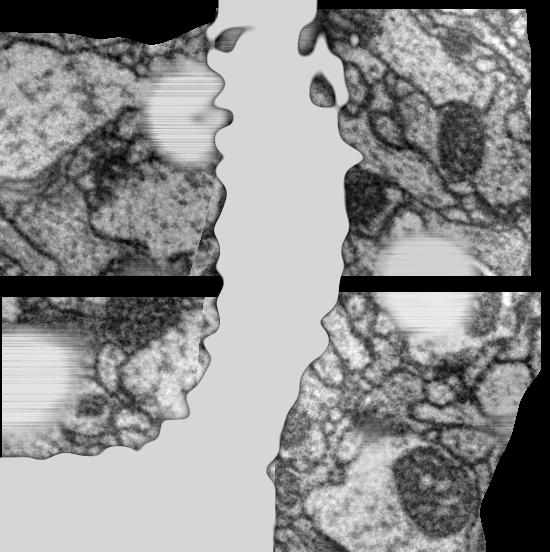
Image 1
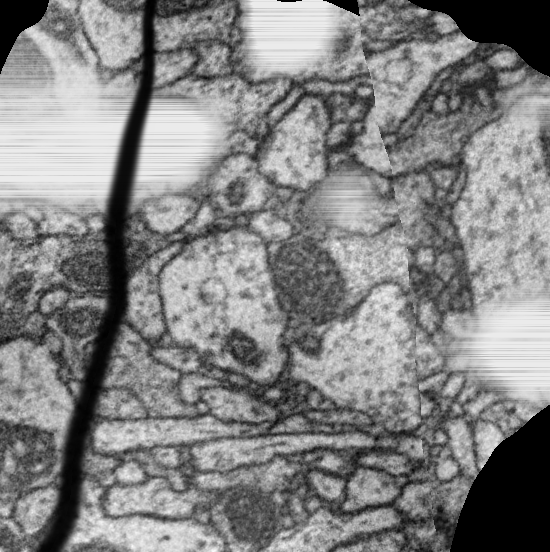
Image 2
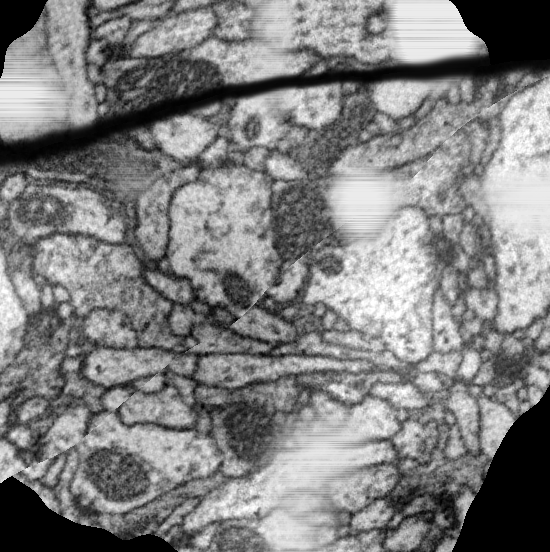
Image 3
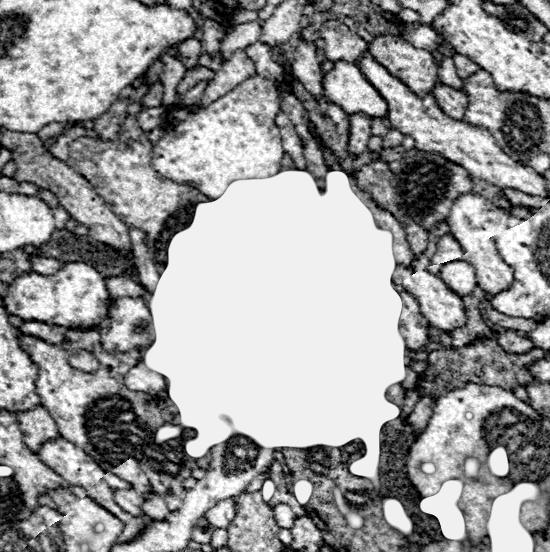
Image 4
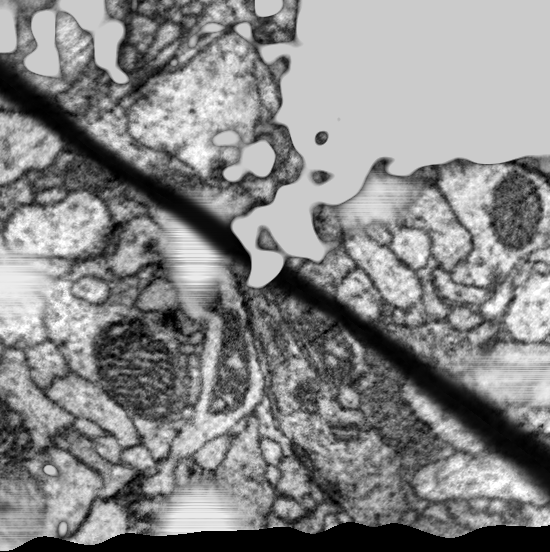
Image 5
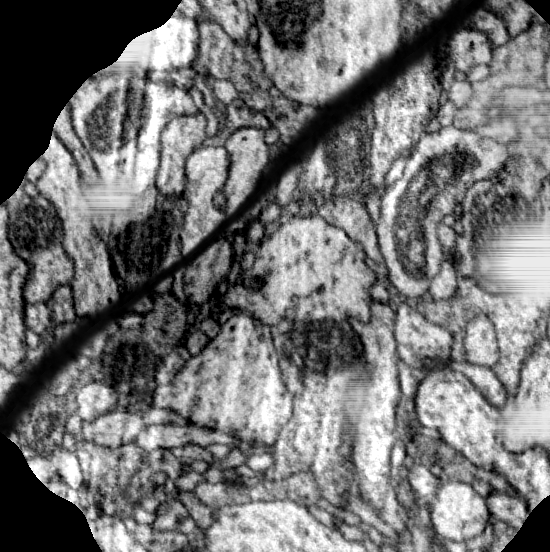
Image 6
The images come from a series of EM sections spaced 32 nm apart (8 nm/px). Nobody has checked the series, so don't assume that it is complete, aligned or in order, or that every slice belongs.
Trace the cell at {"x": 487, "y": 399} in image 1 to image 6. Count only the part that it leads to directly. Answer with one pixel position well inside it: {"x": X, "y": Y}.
{"x": 164, "y": 42}

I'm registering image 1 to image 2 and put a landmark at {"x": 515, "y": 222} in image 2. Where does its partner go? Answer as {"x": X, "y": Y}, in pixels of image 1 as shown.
{"x": 15, "y": 120}

